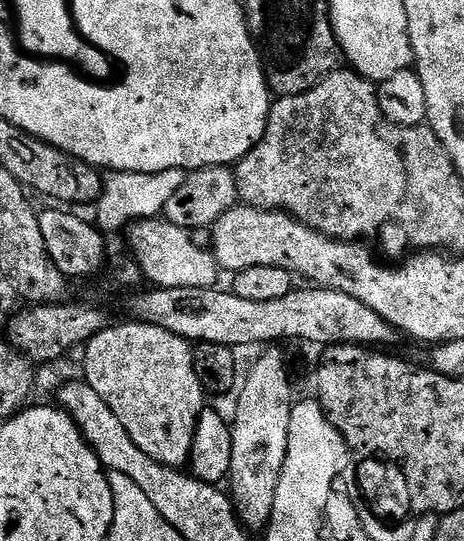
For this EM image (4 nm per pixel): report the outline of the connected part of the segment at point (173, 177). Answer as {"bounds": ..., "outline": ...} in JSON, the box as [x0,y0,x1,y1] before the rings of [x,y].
{"bounds":[94,169,188,232],"outline":[[[165,169],[161,173],[129,173],[128,171],[107,171],[103,175],[103,188],[98,203],[94,204],[94,222],[100,231],[122,232],[130,228],[132,223],[142,219],[158,219],[163,215],[165,205],[177,194],[177,189],[185,185],[188,172],[181,169]]]}

